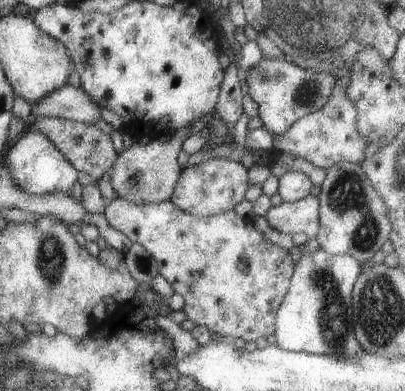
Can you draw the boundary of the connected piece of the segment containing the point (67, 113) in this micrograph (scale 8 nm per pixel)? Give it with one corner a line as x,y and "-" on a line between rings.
64,84
46,98
32,104
32,118
63,118
94,125
102,119
102,108
84,89

